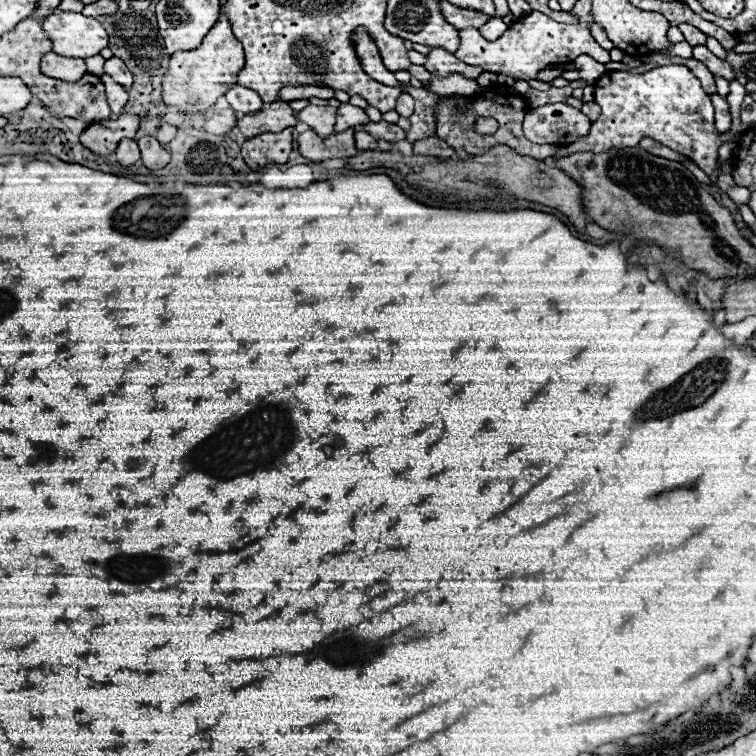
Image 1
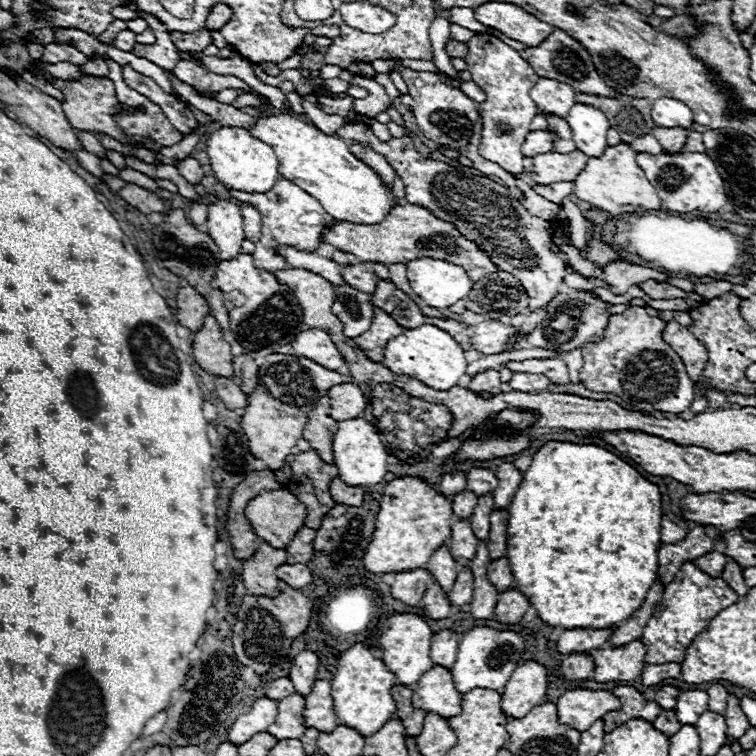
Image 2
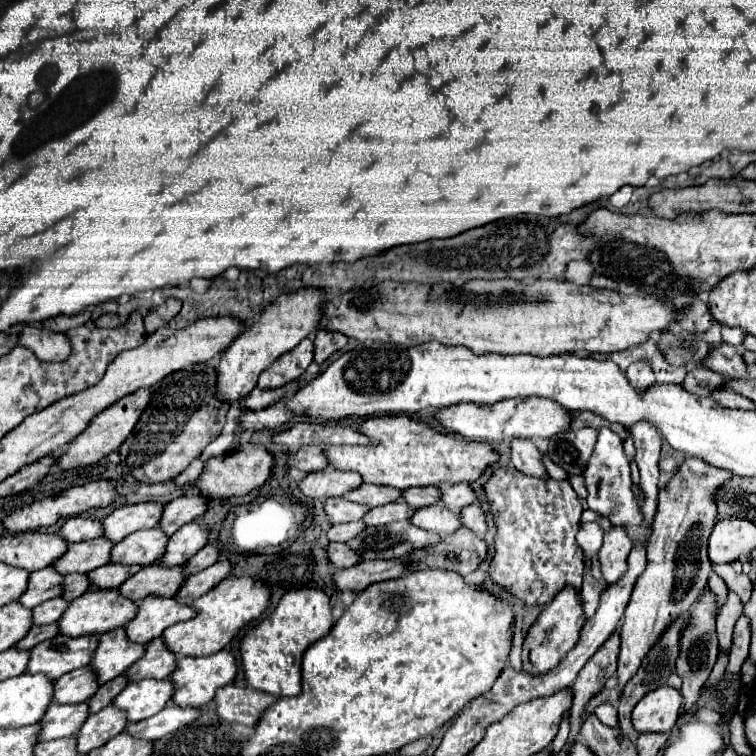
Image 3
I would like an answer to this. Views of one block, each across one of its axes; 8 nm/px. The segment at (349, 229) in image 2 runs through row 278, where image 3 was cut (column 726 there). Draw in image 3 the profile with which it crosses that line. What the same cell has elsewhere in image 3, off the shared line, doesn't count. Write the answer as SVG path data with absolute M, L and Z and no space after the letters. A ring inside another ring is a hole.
M686 458L678 474L660 490L658 510L652 522L652 536L646 546L646 570L638 576L630 604L620 626L620 658L618 682L624 686L640 668L644 654L656 644L668 624L686 612L702 594L712 570L708 558L708 536L716 518L716 504L712 496L732 478L730 472L704 464L698 458Z

